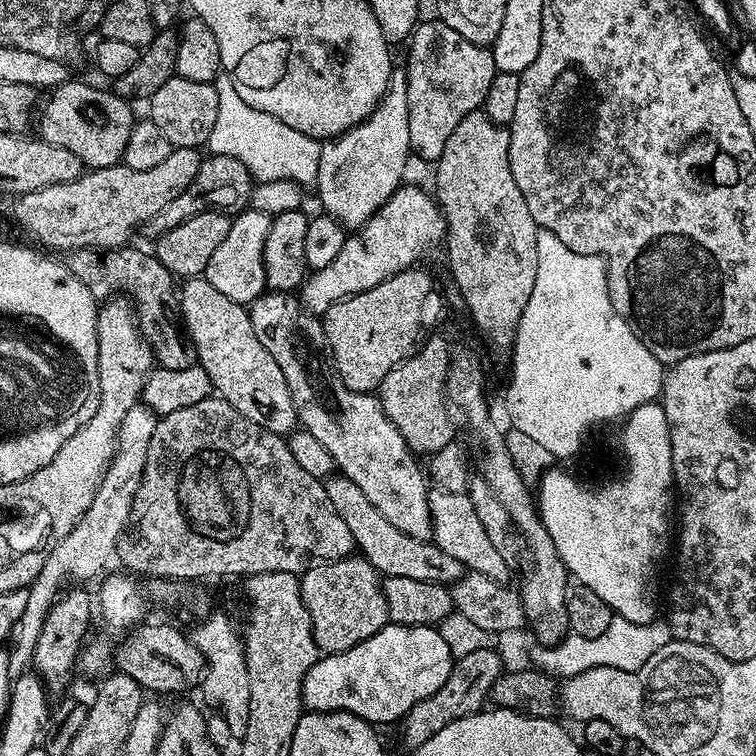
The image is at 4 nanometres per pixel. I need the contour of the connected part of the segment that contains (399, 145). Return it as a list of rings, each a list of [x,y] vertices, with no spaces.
[[[403,67],[392,70],[392,79],[388,82],[388,92],[380,100],[379,106],[361,124],[356,124],[348,132],[325,143],[320,149],[318,178],[315,191],[320,191],[320,204],[327,215],[340,221],[345,229],[359,229],[376,211],[401,187],[404,167],[410,157],[410,110],[408,109],[408,74]]]

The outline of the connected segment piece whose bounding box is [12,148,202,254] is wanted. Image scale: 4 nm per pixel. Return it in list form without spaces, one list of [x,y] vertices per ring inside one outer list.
[[[173,148],[172,153],[150,170],[130,170],[123,162],[108,168],[85,171],[74,181],[46,186],[15,197],[12,216],[16,224],[37,245],[57,248],[61,254],[79,248],[111,250],[129,243],[132,231],[148,223],[162,206],[174,202],[194,182],[201,153],[195,148]]]

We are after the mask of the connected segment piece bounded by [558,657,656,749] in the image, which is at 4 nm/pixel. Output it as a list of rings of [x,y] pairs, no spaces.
[[[652,657],[648,658],[637,671],[625,671],[618,667],[594,667],[578,675],[567,677],[559,687],[558,700],[562,712],[583,724],[586,721],[600,718],[609,722],[625,739],[635,743],[642,743],[648,749],[652,740],[648,740],[650,732],[640,718],[640,690],[644,684],[644,674],[655,671],[656,664],[652,664]]]

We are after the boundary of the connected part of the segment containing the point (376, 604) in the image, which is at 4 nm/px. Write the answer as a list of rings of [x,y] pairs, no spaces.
[[[359,554],[342,556],[338,560],[329,560],[327,564],[313,564],[307,572],[299,577],[300,597],[304,600],[306,610],[310,614],[312,636],[316,639],[316,647],[321,653],[345,652],[358,642],[378,634],[385,624],[389,623],[388,607],[382,587],[382,577],[370,562]]]

